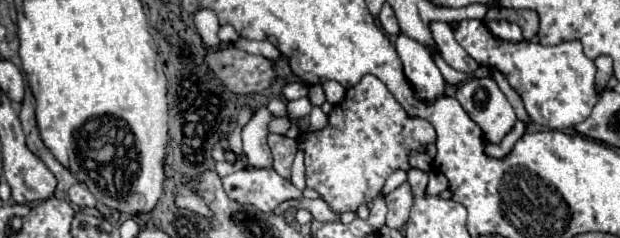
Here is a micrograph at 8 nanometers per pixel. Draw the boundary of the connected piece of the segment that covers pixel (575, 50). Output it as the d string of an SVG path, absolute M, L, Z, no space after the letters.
M481 20L457 22L455 40L477 64L495 68L509 80L535 124L551 130L569 130L573 124L585 120L591 114L593 104L597 104L595 64L583 54L583 46L577 40L559 46L541 46L531 40L505 42L495 38Z

